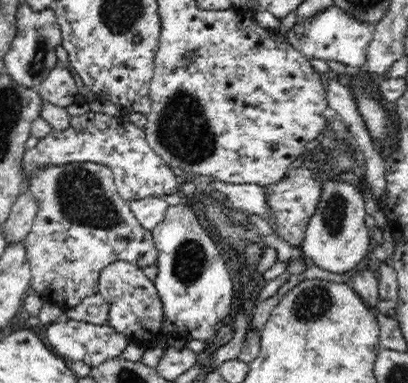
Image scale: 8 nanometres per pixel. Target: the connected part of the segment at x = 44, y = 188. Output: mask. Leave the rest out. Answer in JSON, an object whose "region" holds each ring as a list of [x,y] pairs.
{"region":[[[71,162],[34,168],[27,179],[27,192],[38,203],[33,226],[23,242],[31,272],[29,286],[45,304],[54,302],[67,309],[98,293],[102,269],[113,262],[131,262],[141,268],[156,263],[158,251],[153,233],[138,223],[129,201],[117,191],[113,172],[107,166],[95,162]]]}

